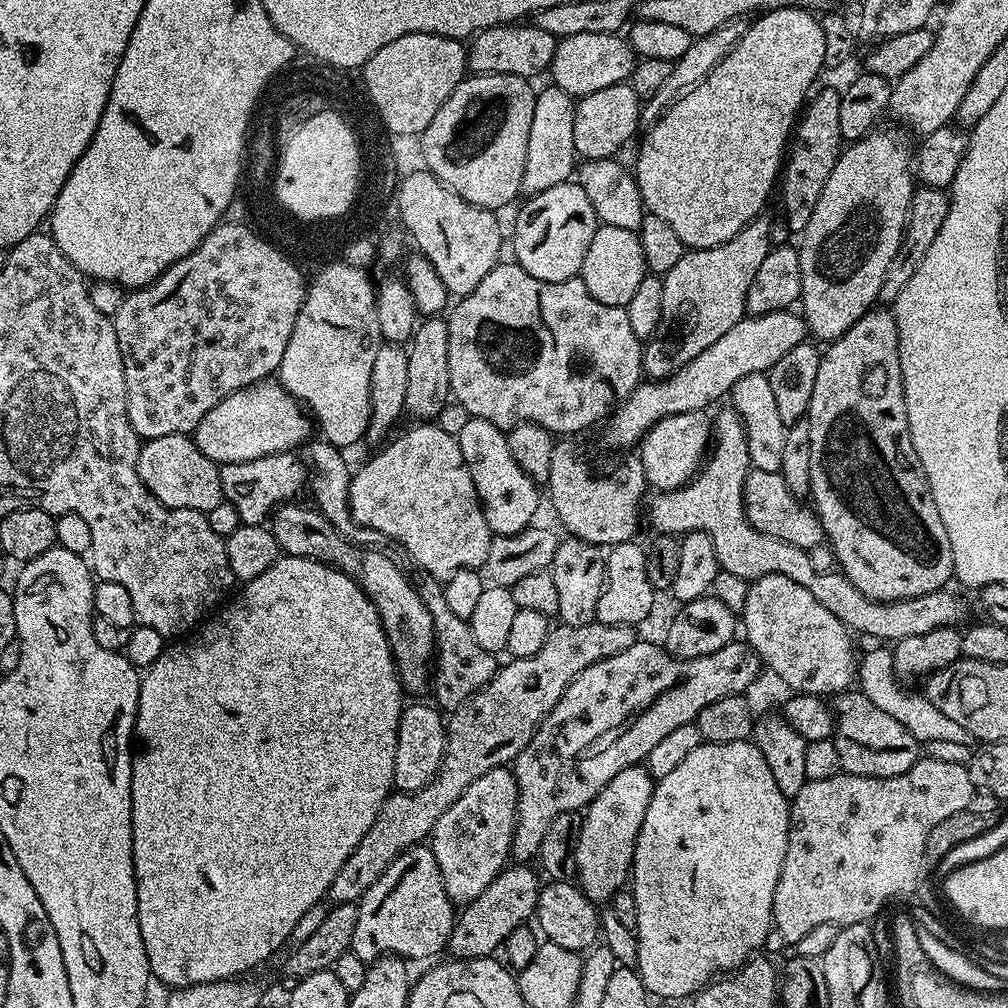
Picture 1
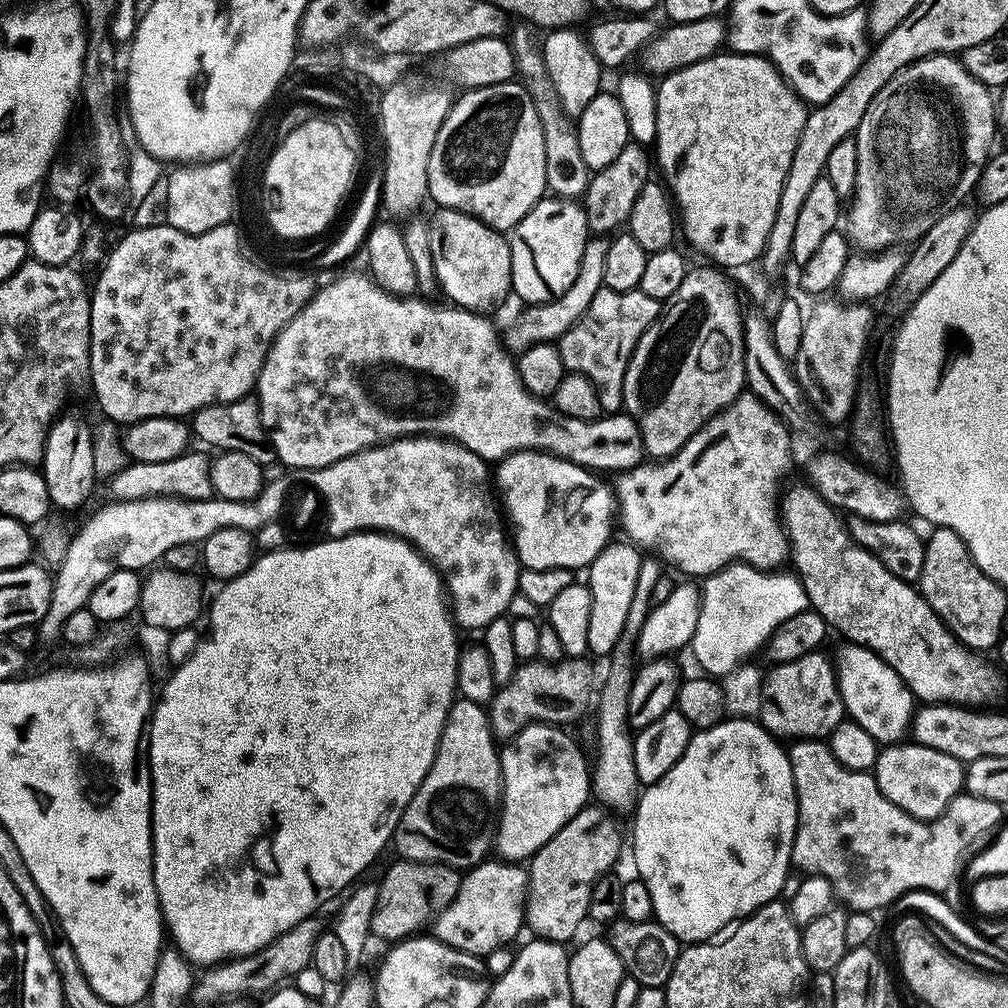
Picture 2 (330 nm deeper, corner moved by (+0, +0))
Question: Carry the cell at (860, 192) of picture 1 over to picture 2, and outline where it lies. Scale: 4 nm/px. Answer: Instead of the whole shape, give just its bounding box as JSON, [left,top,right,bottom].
[846,55,998,250]

